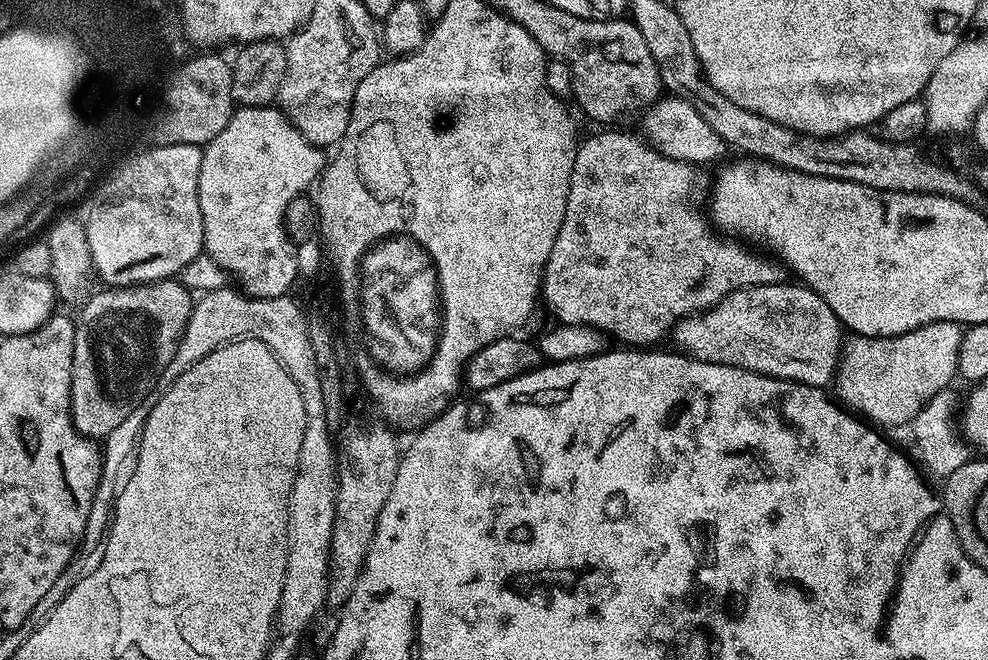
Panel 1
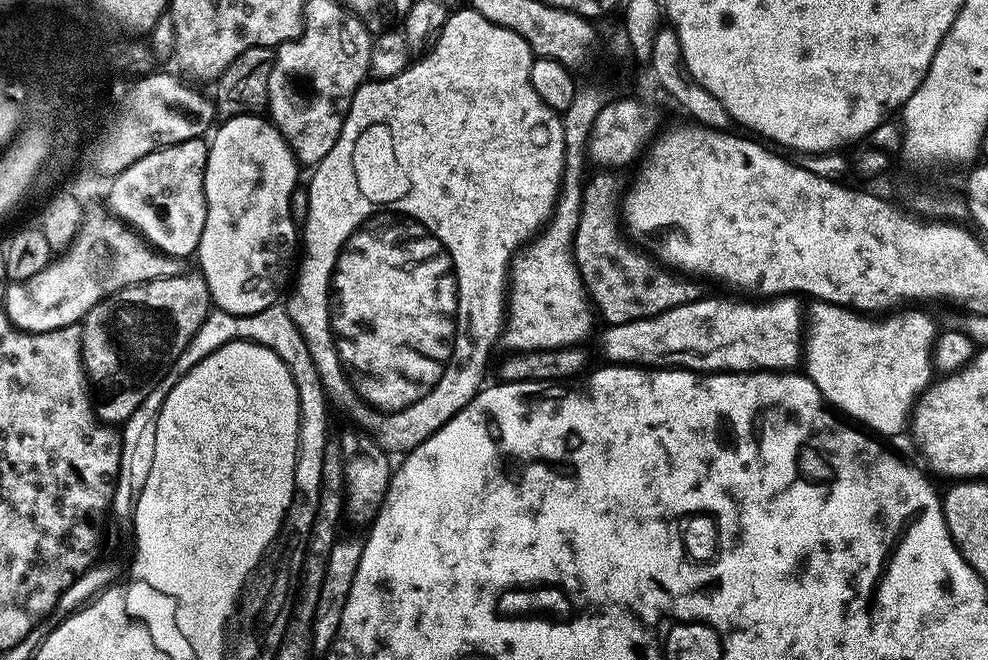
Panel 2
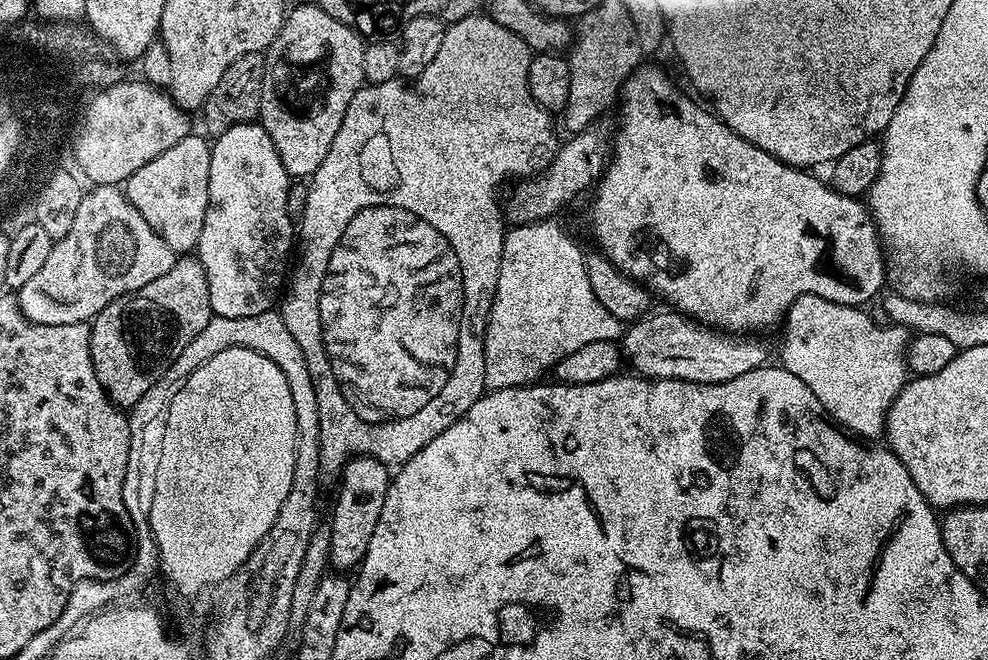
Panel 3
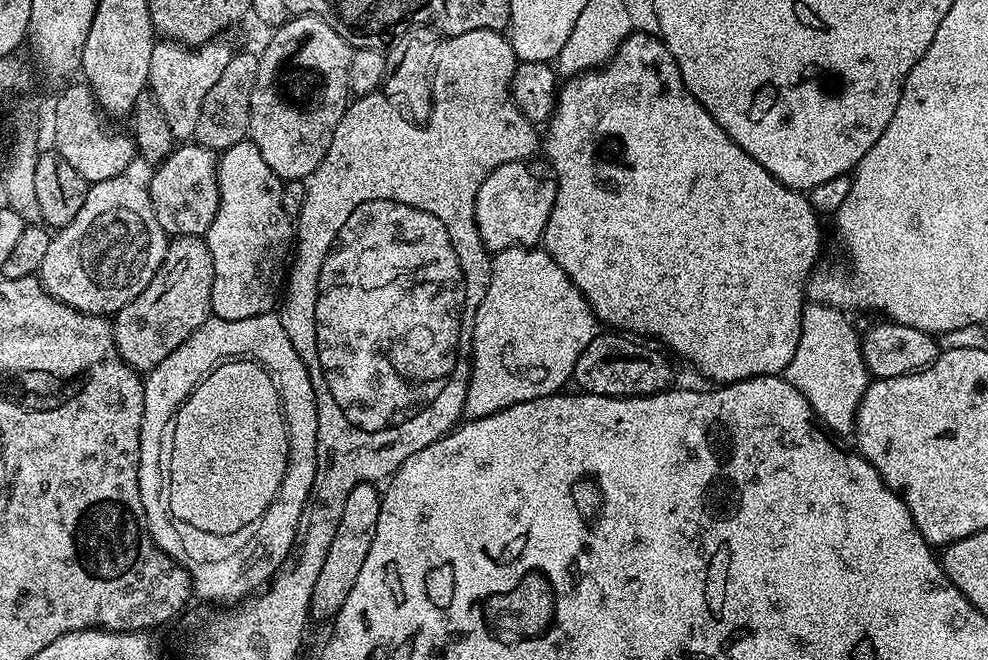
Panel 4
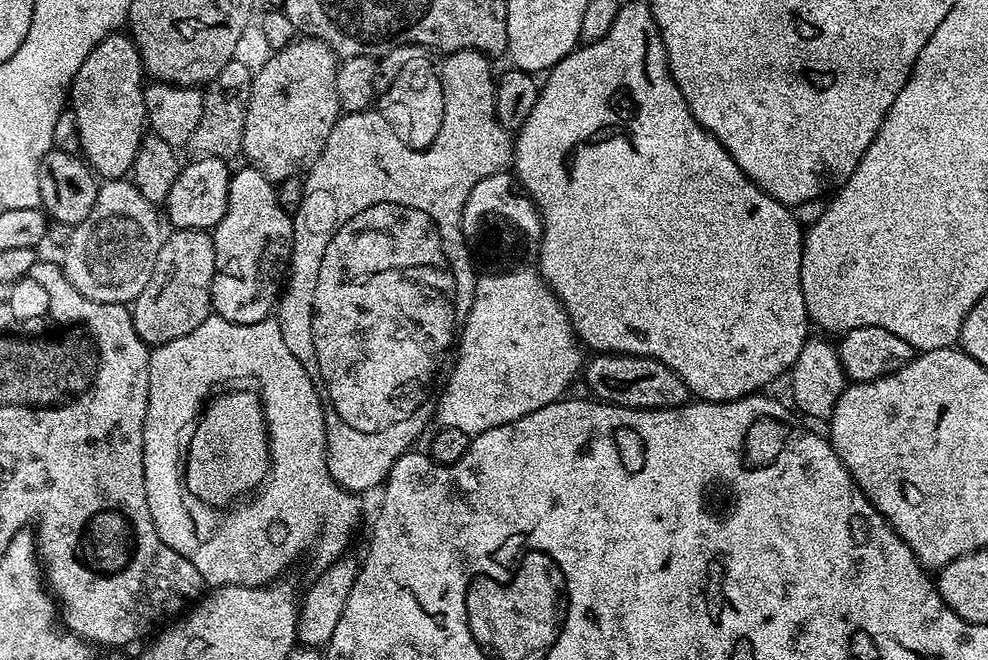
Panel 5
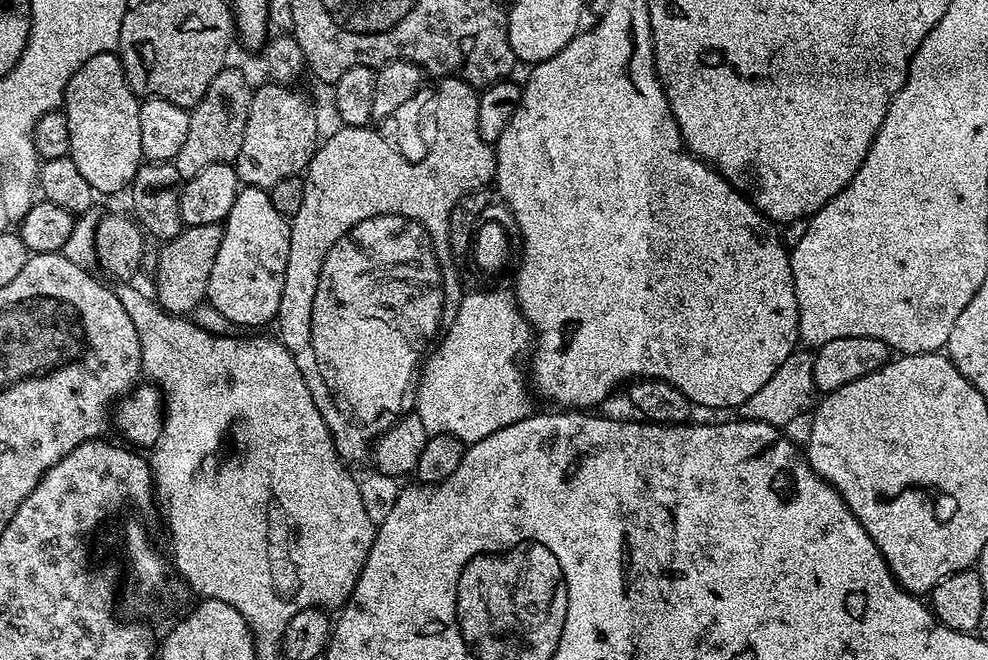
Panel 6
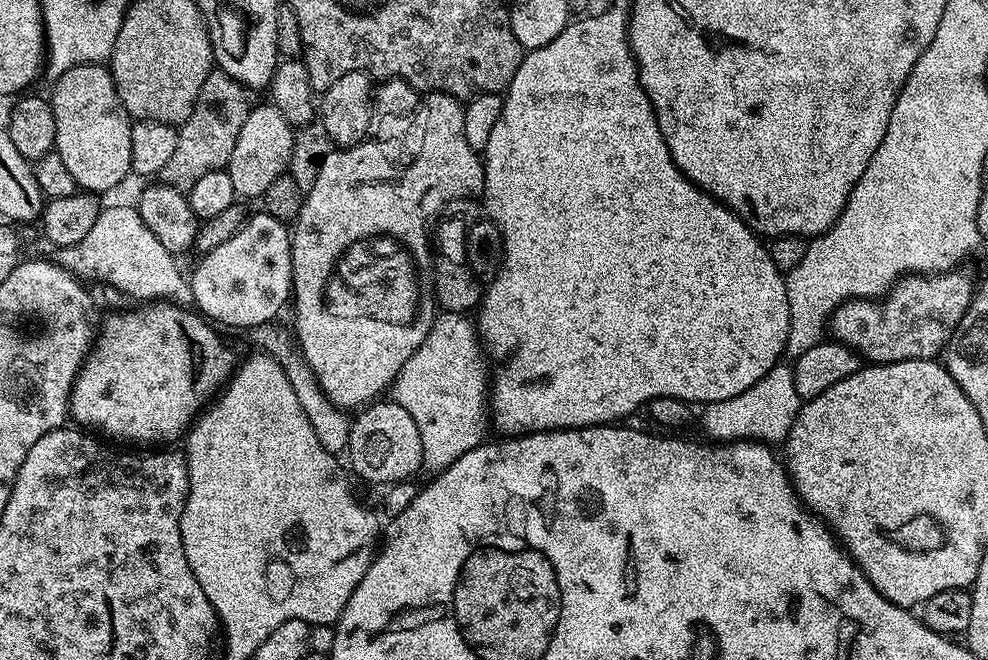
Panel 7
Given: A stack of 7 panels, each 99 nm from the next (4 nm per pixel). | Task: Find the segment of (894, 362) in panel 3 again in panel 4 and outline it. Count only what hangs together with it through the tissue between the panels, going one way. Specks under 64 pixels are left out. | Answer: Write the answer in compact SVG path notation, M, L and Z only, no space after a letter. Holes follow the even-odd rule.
M807 303L801 309L798 321L798 333L794 358L784 371L784 377L806 397L817 419L835 435L848 435L855 429L857 407L870 383L868 368L861 354L859 331L856 332L851 322L841 309L826 304Z

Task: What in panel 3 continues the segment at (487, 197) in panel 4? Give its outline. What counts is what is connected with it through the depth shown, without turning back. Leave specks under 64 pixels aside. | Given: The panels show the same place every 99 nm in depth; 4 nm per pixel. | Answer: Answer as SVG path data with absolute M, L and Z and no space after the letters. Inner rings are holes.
M604 118L599 119L597 122L589 125L588 128L575 133L571 137L570 140L572 141L569 144L561 143L556 149L556 157L554 157L552 163L543 172L535 176L517 179L511 185L511 188L513 187L512 193L509 194L508 201L505 199L502 204L502 212L509 225L533 224L539 220L547 220L555 217L557 214L560 214L556 212L562 211L579 192L586 191L585 193L587 193L595 185L596 181L603 175L604 169L610 159L610 145L614 139L613 125L608 125L606 120Z

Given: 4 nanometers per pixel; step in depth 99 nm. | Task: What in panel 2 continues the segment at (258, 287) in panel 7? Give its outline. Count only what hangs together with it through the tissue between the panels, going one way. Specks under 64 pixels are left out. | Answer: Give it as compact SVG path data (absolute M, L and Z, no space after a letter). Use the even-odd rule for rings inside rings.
M263 115L230 116L223 123L211 133L208 146L204 175L206 226L194 253L195 259L200 259L198 272L206 283L210 280L282 280L287 285L298 256L298 224L290 214L290 198L298 187L297 158L276 125Z

